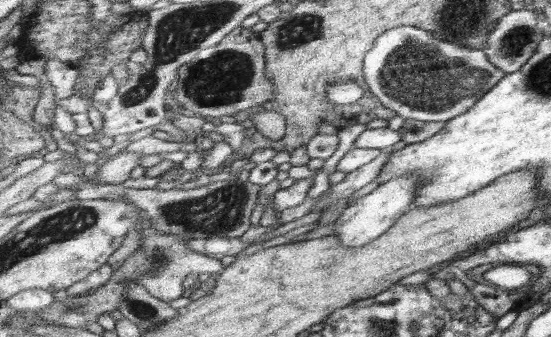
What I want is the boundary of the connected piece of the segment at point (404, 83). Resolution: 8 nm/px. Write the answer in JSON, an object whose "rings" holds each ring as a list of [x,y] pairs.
{"rings":[[[414,25],[393,28],[379,36],[366,55],[362,74],[369,90],[382,105],[402,119],[444,123],[470,112],[470,108],[507,75],[490,62],[482,49],[473,49],[458,41],[440,40],[430,31]]]}

